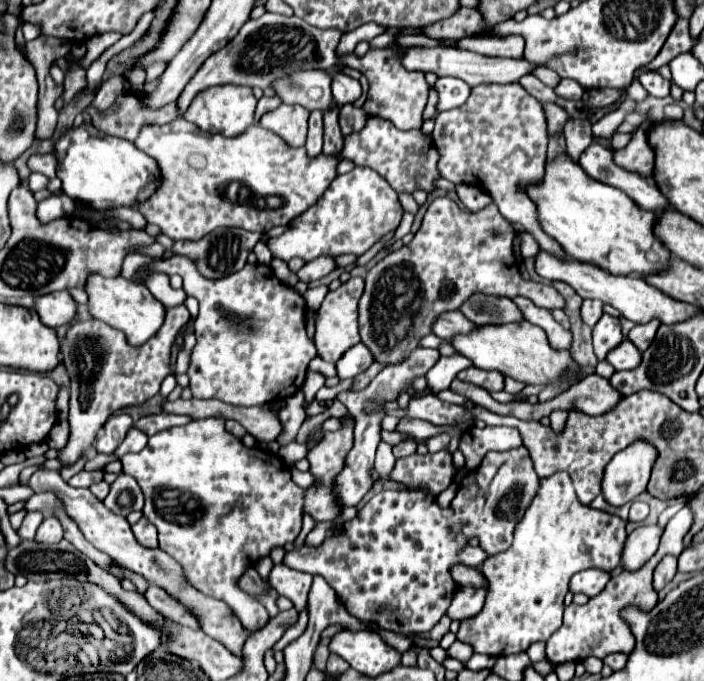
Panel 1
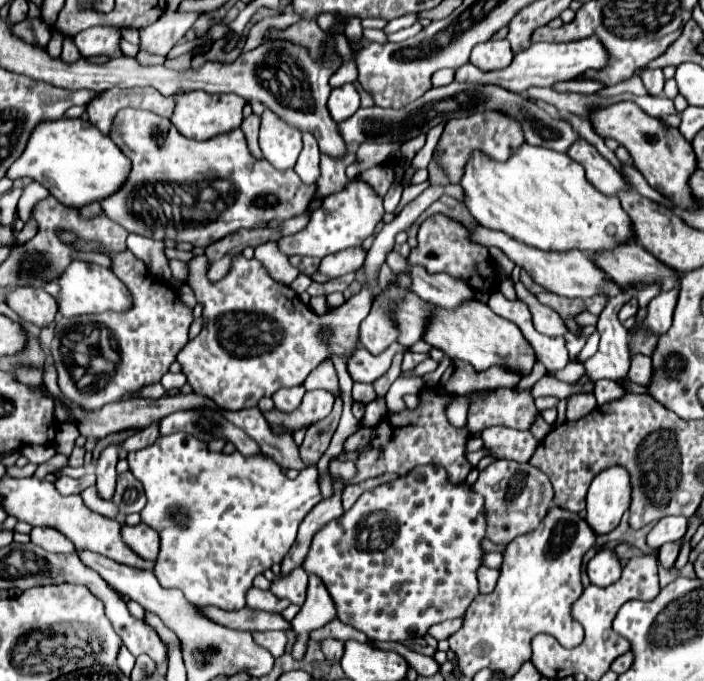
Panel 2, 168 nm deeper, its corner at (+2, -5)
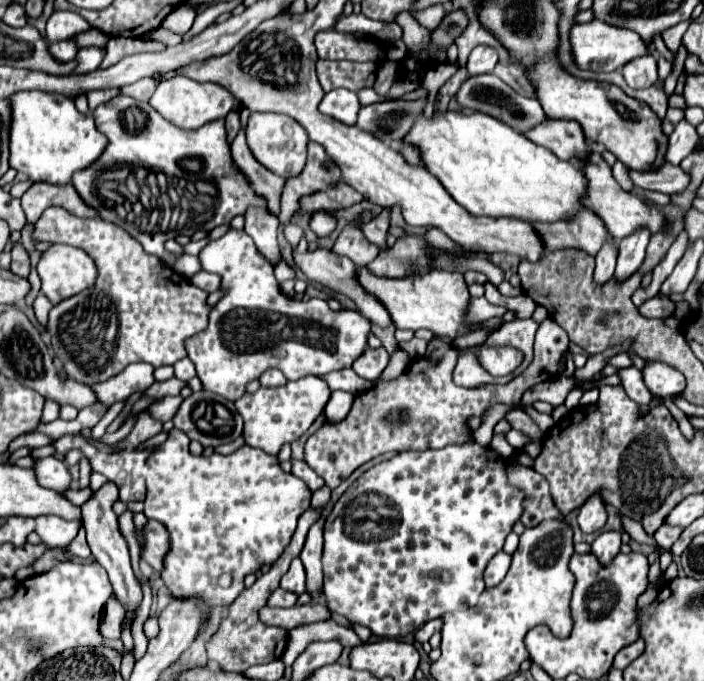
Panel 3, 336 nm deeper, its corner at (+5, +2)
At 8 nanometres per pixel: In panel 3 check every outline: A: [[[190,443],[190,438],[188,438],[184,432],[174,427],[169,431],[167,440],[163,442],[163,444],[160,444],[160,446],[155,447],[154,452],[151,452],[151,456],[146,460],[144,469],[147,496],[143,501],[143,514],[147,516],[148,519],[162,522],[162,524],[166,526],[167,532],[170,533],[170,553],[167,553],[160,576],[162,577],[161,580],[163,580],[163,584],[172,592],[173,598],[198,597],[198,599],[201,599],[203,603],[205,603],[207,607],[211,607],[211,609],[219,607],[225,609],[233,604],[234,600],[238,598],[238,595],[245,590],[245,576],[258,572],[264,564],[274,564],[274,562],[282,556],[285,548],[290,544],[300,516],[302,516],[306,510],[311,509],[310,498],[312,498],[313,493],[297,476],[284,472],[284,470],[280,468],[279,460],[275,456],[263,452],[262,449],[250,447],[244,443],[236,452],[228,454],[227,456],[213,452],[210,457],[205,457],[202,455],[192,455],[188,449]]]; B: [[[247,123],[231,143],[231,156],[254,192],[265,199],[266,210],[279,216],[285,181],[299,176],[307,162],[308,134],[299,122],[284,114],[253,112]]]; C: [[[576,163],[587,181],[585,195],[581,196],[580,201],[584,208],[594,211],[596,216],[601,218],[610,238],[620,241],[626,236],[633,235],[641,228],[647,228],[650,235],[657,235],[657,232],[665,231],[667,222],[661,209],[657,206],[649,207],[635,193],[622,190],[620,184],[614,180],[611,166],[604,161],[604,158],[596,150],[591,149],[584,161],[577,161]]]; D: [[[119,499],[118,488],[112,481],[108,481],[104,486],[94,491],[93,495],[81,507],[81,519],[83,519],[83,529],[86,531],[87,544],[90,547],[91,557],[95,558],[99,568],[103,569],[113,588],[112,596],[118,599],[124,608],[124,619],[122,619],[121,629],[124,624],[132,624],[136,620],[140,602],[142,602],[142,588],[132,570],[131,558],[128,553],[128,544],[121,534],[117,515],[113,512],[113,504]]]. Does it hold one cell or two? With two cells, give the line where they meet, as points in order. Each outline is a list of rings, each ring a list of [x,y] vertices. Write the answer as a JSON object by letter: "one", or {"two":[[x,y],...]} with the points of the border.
{"A":"one","B":{"two":[[245,129],[244,141],[251,155],[284,181]]},"C":"one","D":"one"}

